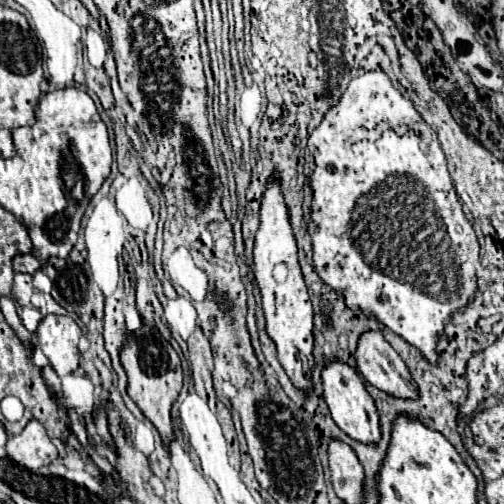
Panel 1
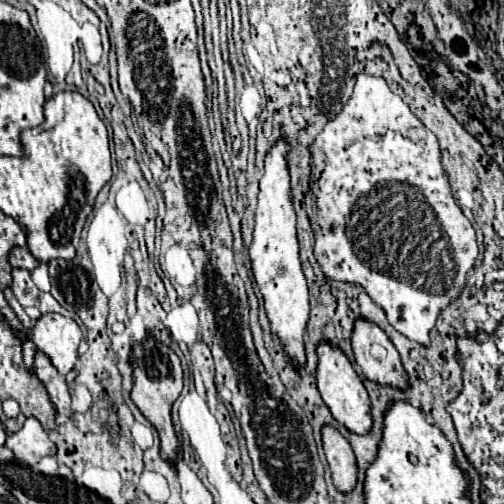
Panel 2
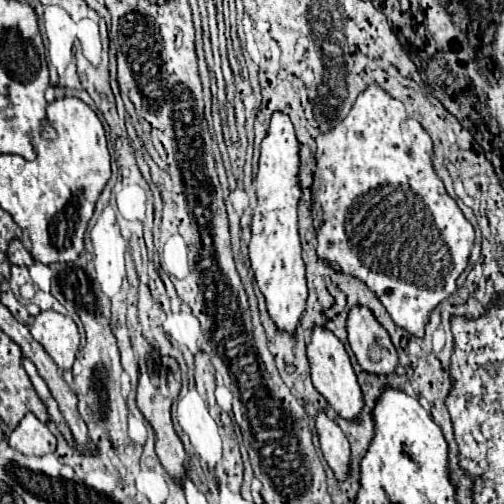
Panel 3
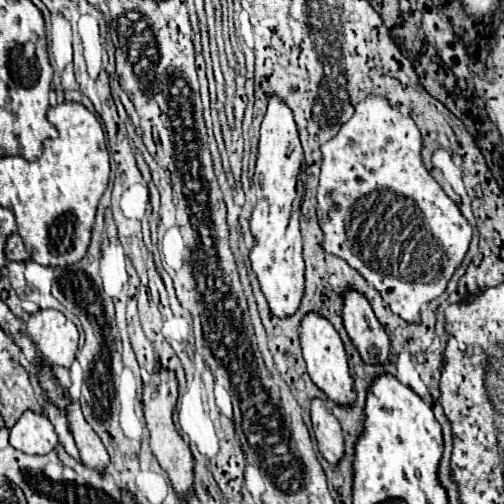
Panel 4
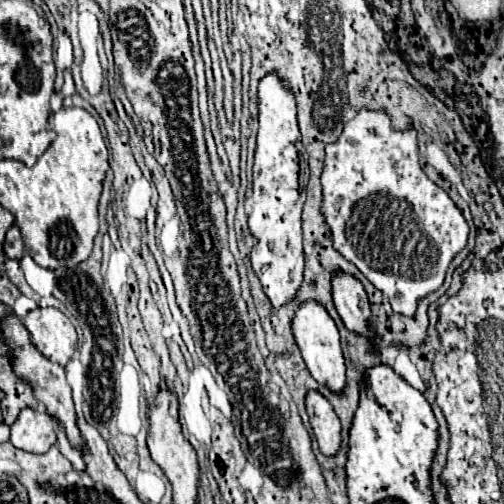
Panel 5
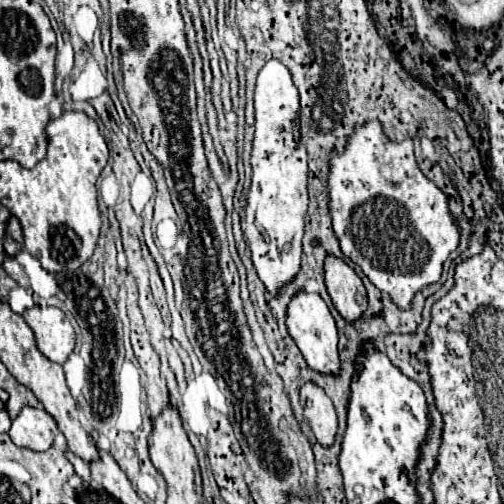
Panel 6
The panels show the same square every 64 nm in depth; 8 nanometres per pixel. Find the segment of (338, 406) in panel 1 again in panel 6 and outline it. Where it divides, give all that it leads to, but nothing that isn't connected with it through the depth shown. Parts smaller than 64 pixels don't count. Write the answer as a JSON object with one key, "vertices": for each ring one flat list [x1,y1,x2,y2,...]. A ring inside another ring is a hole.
{"vertices":[[304,290,296,292,294,298,288,304,286,312,286,328,300,352,304,354,306,362,310,368,326,374,334,374,340,368,340,358,338,358,338,330,336,322,326,306,326,302,320,298,320,294,308,294]]}

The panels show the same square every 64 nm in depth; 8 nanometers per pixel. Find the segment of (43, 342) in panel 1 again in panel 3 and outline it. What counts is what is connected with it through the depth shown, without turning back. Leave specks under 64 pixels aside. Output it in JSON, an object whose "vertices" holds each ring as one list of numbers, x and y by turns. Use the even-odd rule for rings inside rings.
{"vertices":[[48,310,34,316,28,328,30,328,32,338,42,344,46,354,54,360,54,364,60,370,72,368,74,356,80,344,78,326,72,318,58,314,54,310]]}

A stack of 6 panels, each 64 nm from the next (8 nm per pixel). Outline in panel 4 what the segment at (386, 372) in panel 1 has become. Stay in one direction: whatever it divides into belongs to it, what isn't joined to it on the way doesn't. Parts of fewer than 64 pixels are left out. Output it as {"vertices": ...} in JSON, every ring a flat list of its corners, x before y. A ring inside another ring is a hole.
{"vertices":[[346,290,342,298,342,320,348,336,358,348,364,362,386,362,390,356,390,340,376,320,372,306,364,294,356,290]]}

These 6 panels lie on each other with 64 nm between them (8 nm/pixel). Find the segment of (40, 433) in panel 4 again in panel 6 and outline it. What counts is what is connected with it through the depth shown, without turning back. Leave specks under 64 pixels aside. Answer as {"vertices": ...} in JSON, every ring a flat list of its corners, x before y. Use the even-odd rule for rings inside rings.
{"vertices":[[24,406,22,412,12,420,10,438,16,446,26,446,32,450,48,450,58,434,56,420,44,408]]}

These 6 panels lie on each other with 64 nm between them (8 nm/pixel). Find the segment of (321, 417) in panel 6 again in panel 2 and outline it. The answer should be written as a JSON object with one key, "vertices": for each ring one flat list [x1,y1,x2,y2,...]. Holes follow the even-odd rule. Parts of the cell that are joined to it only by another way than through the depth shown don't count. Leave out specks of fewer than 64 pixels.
{"vertices":[[324,424,322,428,322,442,324,442,324,454,328,460,328,466,332,470,334,486,340,492,350,492,356,484,356,456,350,448,350,442,330,424]]}

